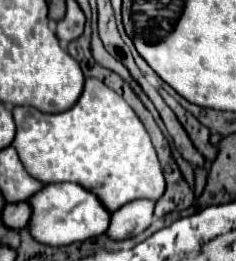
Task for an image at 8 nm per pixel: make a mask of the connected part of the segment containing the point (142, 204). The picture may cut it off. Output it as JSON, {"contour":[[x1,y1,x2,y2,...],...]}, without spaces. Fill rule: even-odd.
{"contour":[[136,199,122,205,118,211,112,213,108,235,112,239,128,239,142,233,152,223,154,205,156,201,152,199]]}

